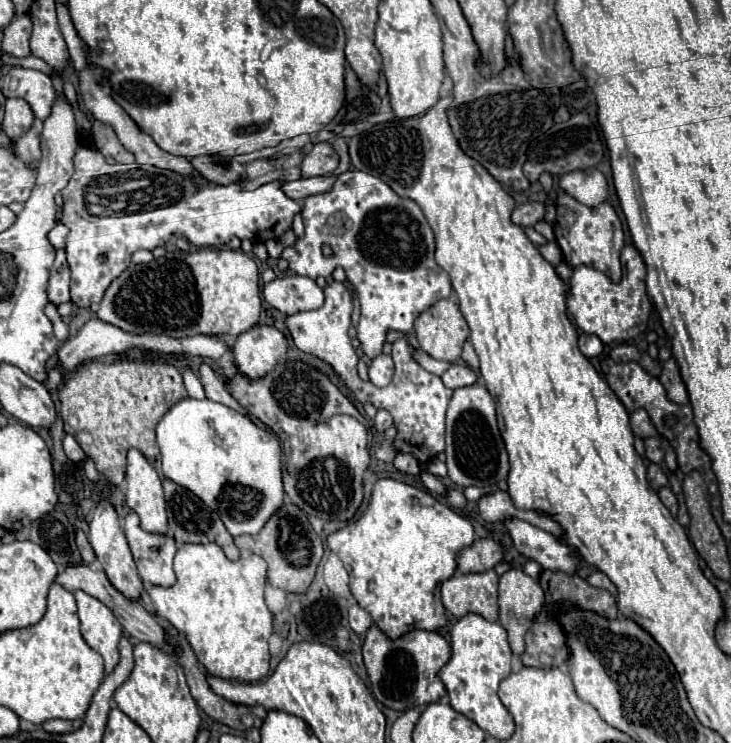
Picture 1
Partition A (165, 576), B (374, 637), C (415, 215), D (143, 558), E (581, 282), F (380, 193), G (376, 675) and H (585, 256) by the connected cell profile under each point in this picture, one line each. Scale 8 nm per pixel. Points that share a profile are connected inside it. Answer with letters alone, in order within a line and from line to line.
A D
B G
C F
E
H

